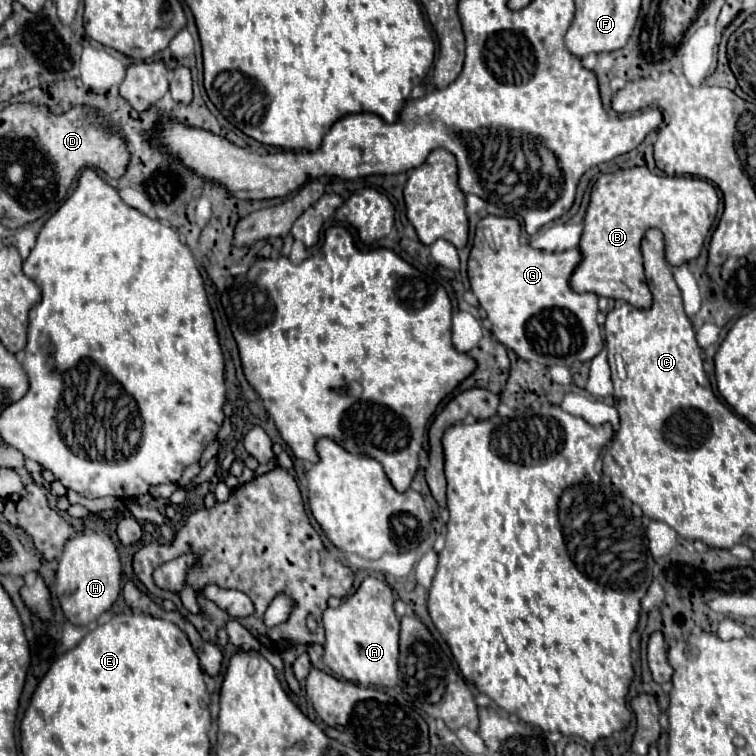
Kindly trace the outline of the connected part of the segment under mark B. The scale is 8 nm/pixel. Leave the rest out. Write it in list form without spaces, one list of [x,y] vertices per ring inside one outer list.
[[[632,167],[620,169],[616,173],[604,173],[596,179],[590,191],[590,203],[584,215],[584,233],[580,239],[580,253],[582,261],[576,265],[574,273],[570,275],[570,287],[576,293],[596,293],[600,297],[622,299],[632,307],[648,309],[652,305],[652,297],[644,279],[642,267],[642,253],[640,253],[640,239],[646,229],[658,227],[666,239],[665,257],[670,265],[684,265],[686,261],[700,255],[704,239],[716,219],[718,211],[718,195],[710,181],[698,177],[668,177],[656,175],[648,171],[648,167]]]

